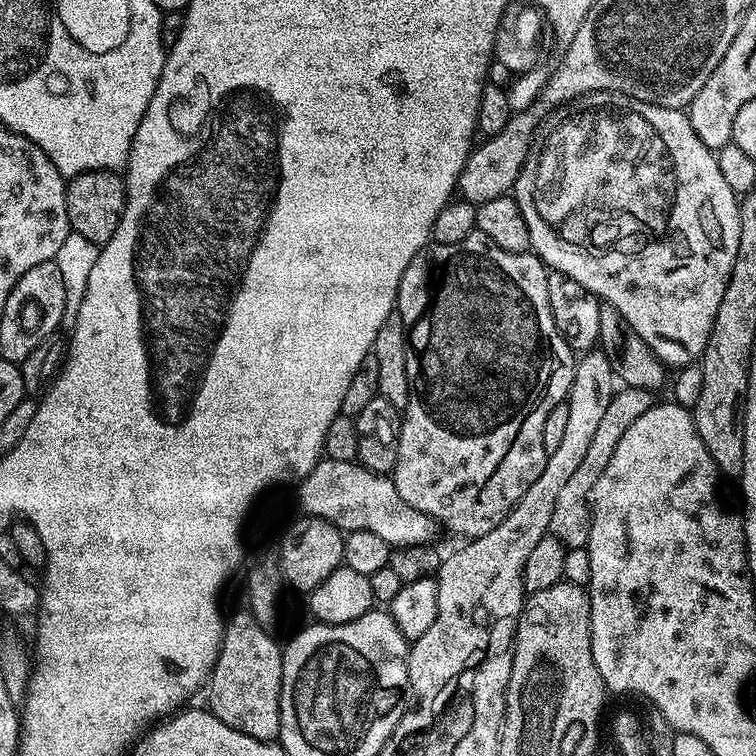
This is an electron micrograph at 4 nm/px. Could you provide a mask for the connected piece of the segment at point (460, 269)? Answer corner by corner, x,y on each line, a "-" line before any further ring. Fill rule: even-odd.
474,231
466,234
466,238
462,238
462,242
454,242
453,244
437,244
429,243
421,252
415,256
410,262
410,266
406,266
406,274
402,274
402,282
400,289
396,295
395,311
400,313
402,322
408,334
408,345
406,346
406,378
408,379
408,405
402,409
402,419
400,422
400,437
398,438
398,454
396,461
390,473
390,479
394,482
394,486
398,490
398,494
402,494
402,499
410,506
414,506
414,510
422,510
422,514
426,514
431,520
436,521
437,525
449,528
452,532
464,536
460,538
475,538
482,534
490,534
490,530
494,530
494,526
498,526
506,518
506,514
510,514
510,510
520,501
522,494
526,494
526,490
530,490
530,486
538,478
538,474
542,474
544,469
544,461
546,453
542,446
542,426
546,426
546,418
550,414
550,410
554,410
554,406
565,403
568,398
568,391
574,382
574,370
576,369
577,353
573,352
572,347
566,342
566,338
562,338
562,334
558,330
558,326
554,322
554,314
550,314
550,294
548,293
548,274
549,269
543,260
531,251
511,252
510,250
502,250
502,246
494,246
494,242
490,242
490,238
486,238
486,234

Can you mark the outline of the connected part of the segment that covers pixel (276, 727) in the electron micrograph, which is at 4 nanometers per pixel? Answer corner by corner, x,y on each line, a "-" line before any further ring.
246,610
227,619
224,641
216,659
216,665
208,678
207,707
226,726
242,734
250,734
259,740
275,741
280,734
280,691
282,690
282,662
284,654
281,645
276,645
273,633
259,625
253,615

